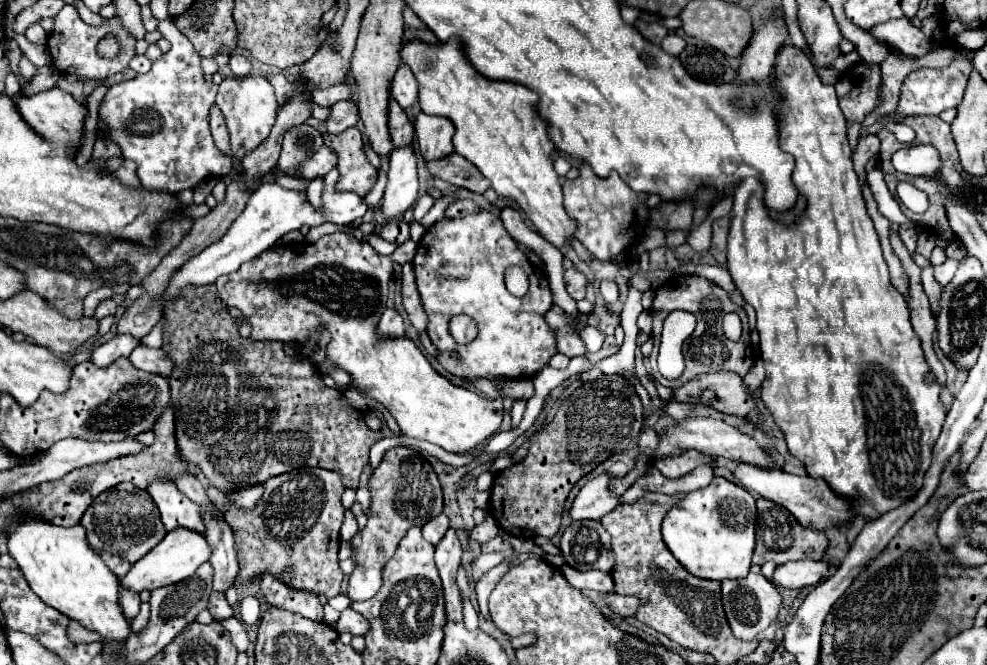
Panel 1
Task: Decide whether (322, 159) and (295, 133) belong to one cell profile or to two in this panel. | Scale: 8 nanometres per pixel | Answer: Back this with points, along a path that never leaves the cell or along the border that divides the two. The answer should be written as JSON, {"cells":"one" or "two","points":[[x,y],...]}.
{"cells":"two","points":[[298,177],[298,171],[296,171],[298,165],[304,159],[315,154],[324,143]]}

